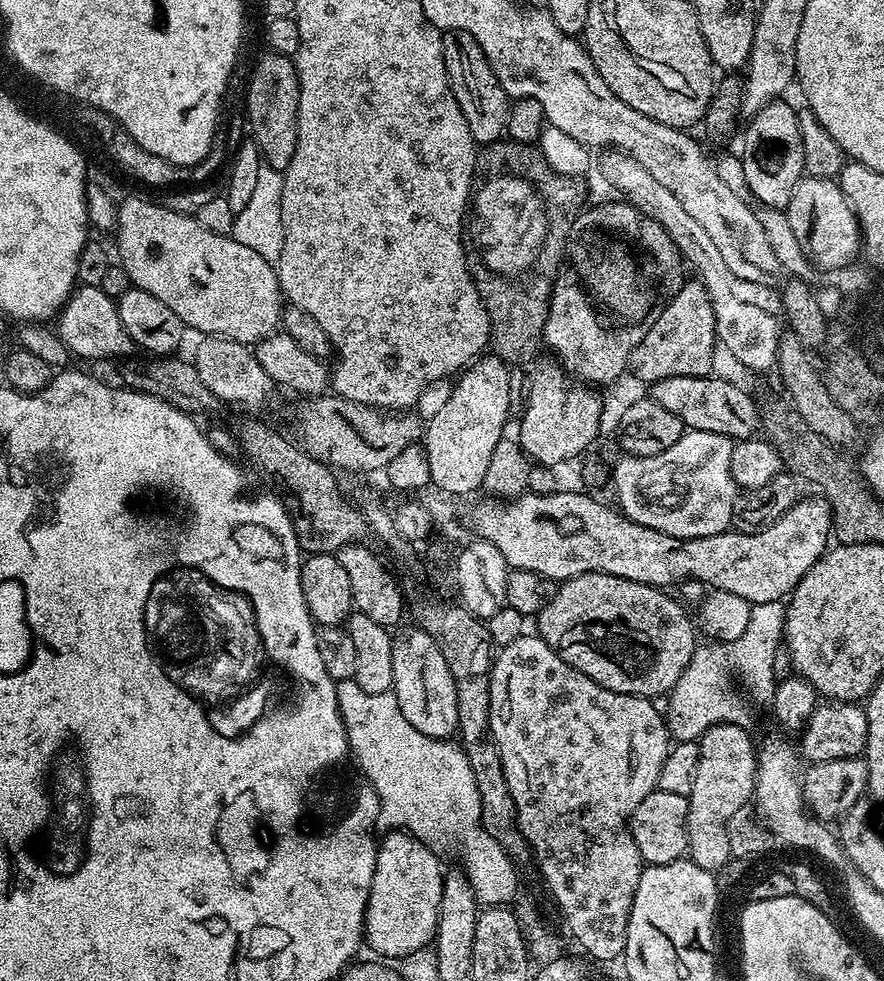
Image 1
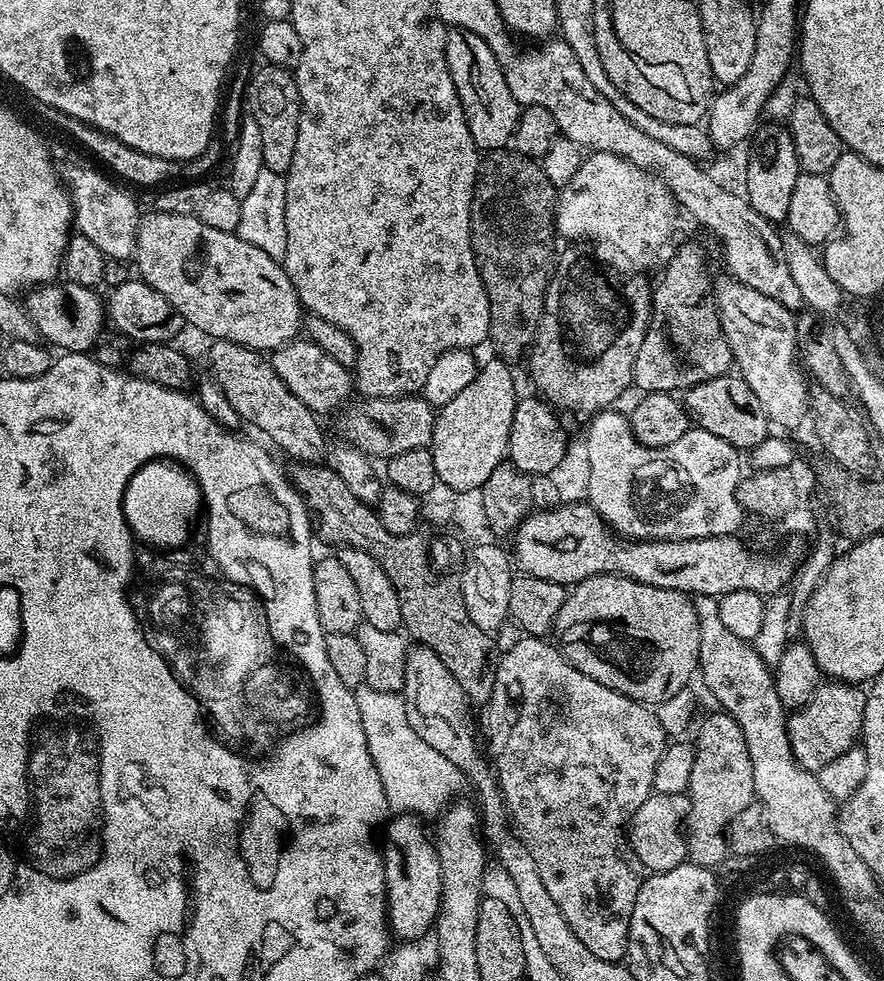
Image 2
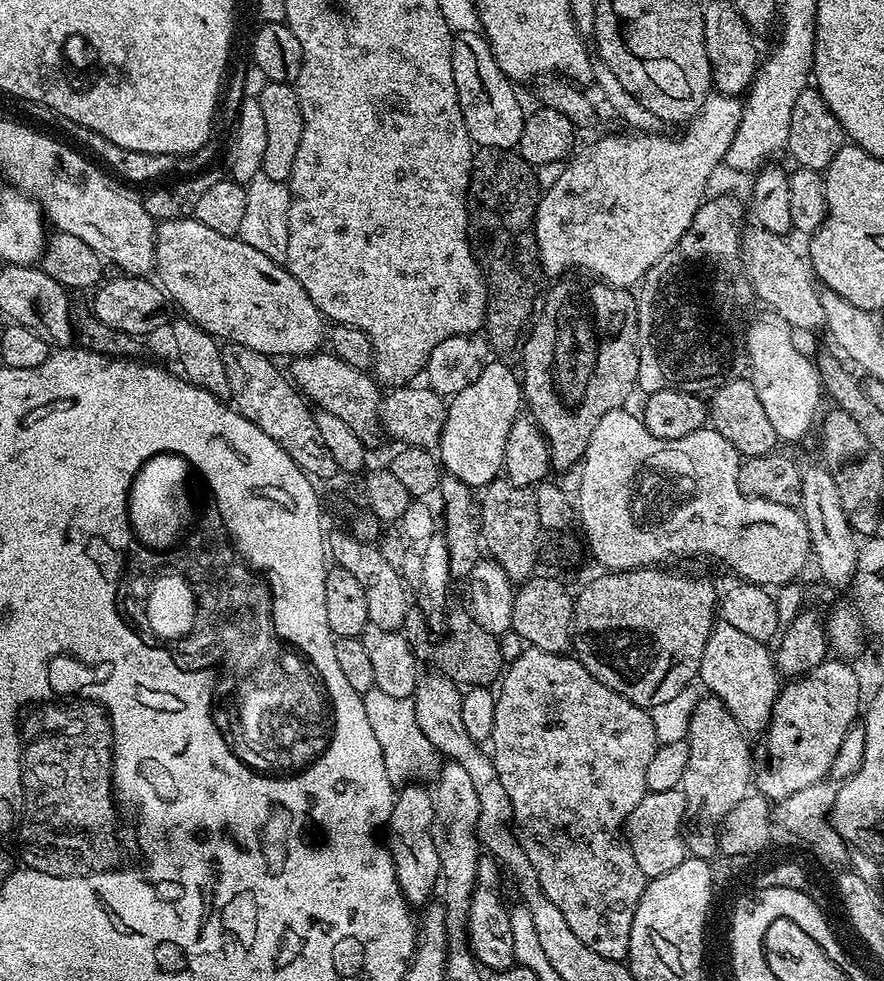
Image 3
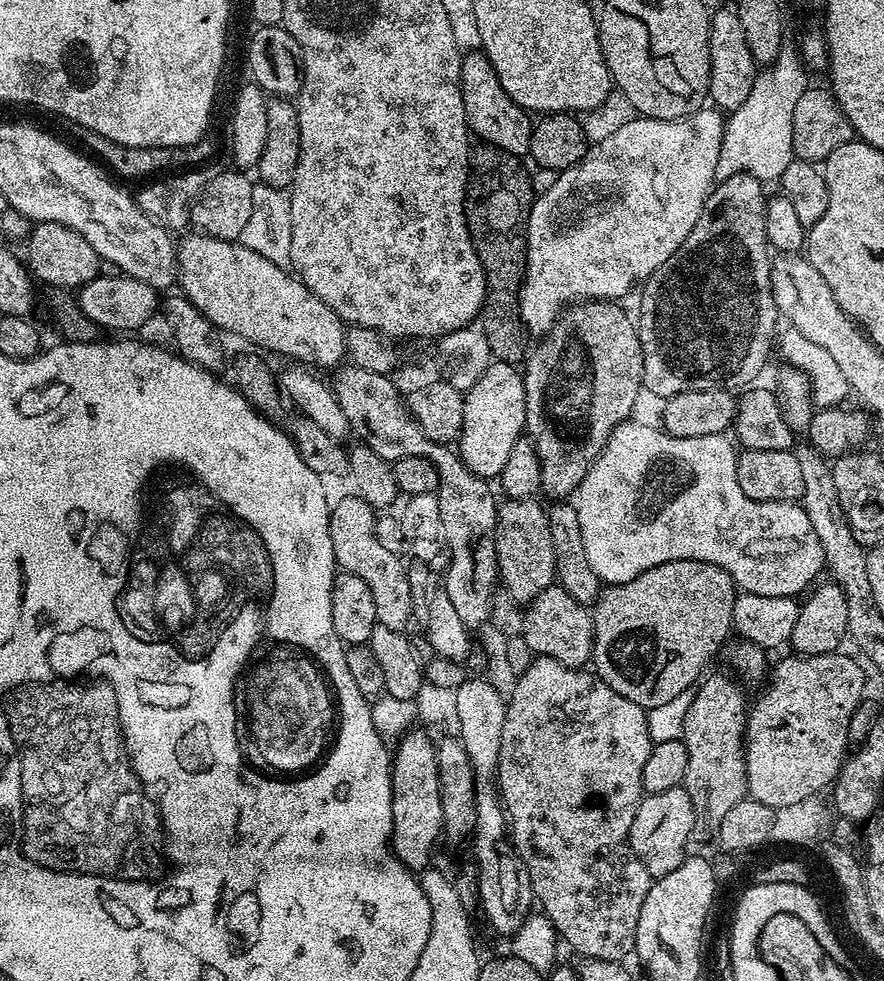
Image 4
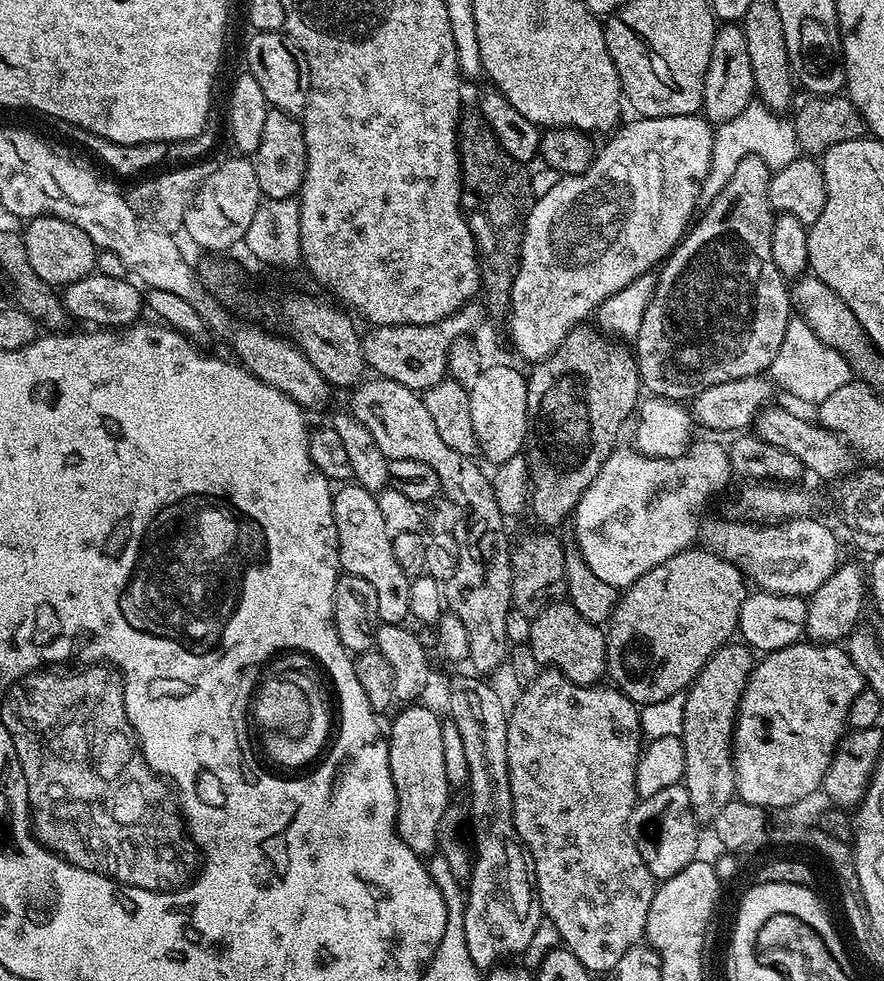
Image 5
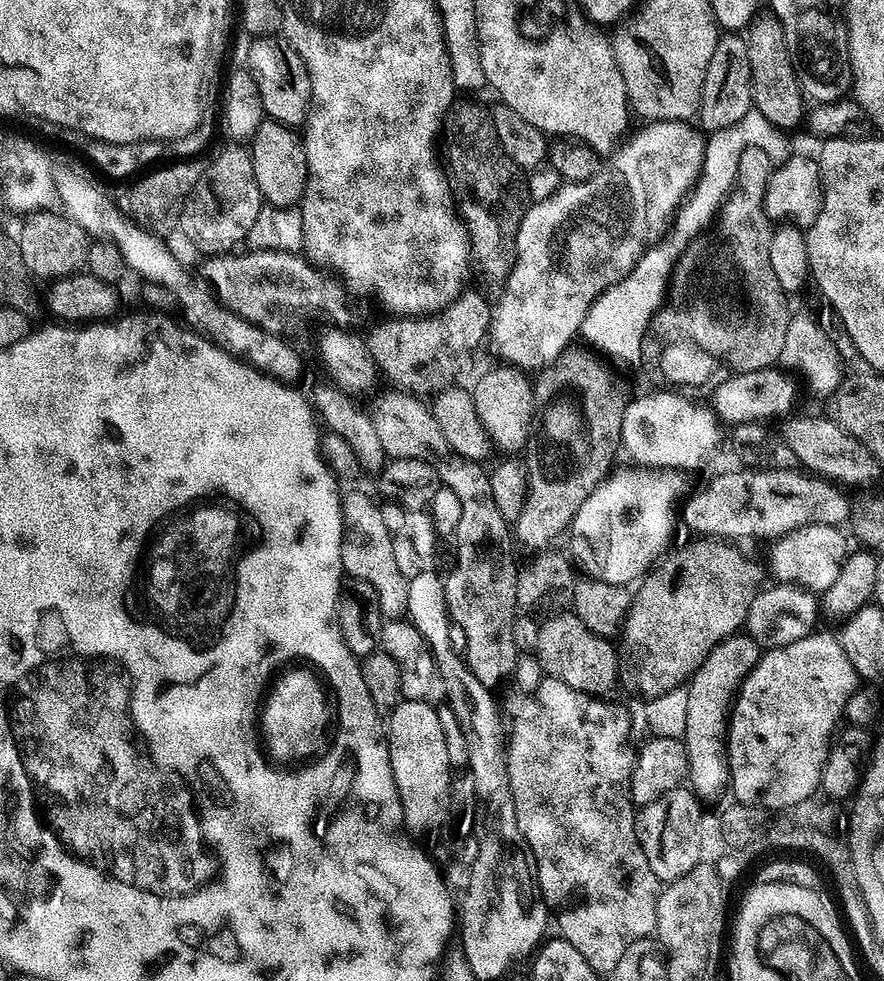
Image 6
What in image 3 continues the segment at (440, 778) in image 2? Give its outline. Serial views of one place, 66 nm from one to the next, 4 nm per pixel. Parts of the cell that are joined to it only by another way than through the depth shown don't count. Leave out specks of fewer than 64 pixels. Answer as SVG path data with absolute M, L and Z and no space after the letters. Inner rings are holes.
M374 686L370 691L363 693L363 698L366 706L366 718L370 718L374 738L378 738L378 746L382 746L386 774L392 785L404 786L409 782L431 781L439 773L442 760L432 743L426 738L426 734L422 734L422 730L418 726L414 699L393 698L392 695L386 694Z

